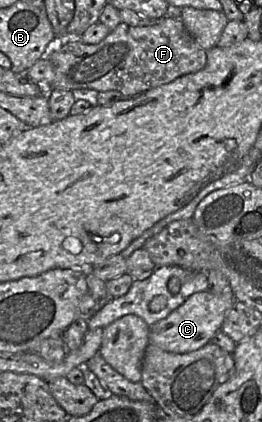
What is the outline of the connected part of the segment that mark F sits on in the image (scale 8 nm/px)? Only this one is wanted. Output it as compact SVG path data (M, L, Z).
M163 17L151 26L129 26L121 22L102 41L85 44L69 40L60 47L54 47L44 58L53 64L54 78L50 89L75 90L93 89L98 92L117 90L125 97L134 97L149 89L172 82L178 77L202 70L207 62L206 50L200 47L185 28L181 20Z

